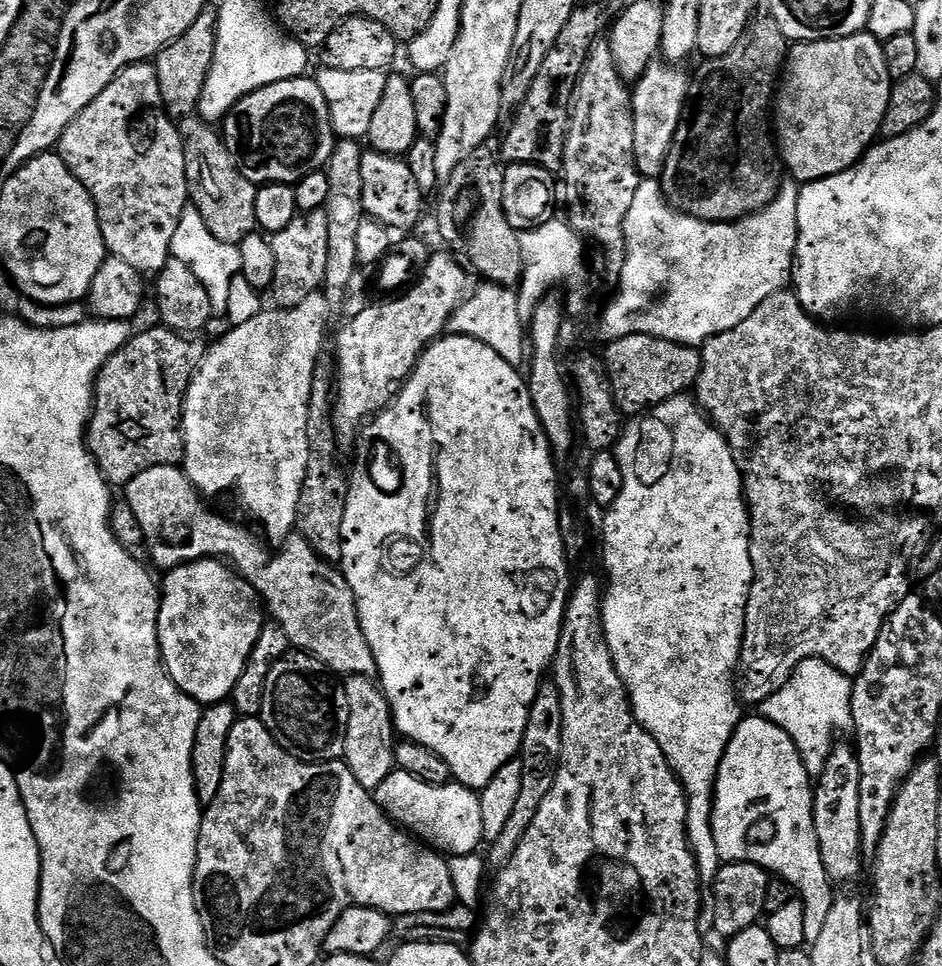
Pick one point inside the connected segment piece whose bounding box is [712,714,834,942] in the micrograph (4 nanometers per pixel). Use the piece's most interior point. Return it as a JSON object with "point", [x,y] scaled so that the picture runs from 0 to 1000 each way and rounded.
{"point":[809,840]}

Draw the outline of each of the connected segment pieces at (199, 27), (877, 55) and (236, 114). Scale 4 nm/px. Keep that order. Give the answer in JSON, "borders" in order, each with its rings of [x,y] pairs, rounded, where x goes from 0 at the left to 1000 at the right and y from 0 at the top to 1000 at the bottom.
{"borders":[[[[228,7],[217,8],[214,14],[210,14],[210,19],[202,23],[197,35],[177,46],[163,60],[168,93],[172,97],[172,111],[188,126],[194,124],[196,120],[209,119],[214,89],[219,89],[219,81],[227,64],[232,18],[232,11]]],[[[924,36],[899,37],[893,41],[864,41],[861,43],[842,45],[834,59],[834,65],[830,71],[830,86],[827,88],[826,98],[822,104],[823,115],[828,115],[825,120],[824,117],[822,120],[823,127],[824,124],[828,127],[828,134],[826,131],[823,134],[822,144],[835,181],[838,178],[842,182],[838,183],[845,188],[861,188],[896,178],[900,174],[906,174],[912,168],[913,163],[926,152],[928,146],[934,141],[936,122],[941,118],[941,110],[945,106],[948,86],[947,78],[941,72],[938,47]]],[[[321,78],[314,83],[293,83],[287,89],[266,95],[261,101],[254,104],[236,125],[236,140],[255,179],[273,193],[313,193],[321,184],[325,184],[325,180],[341,177],[347,171],[359,144],[350,126],[346,101],[342,101],[342,93],[335,88],[334,82],[326,78]]]]}

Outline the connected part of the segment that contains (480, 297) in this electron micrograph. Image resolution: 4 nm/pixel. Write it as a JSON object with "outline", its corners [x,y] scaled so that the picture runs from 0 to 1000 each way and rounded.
{"outline":[[[514,292],[508,296],[511,298],[506,302],[504,299],[485,317],[483,325],[476,330],[475,343],[482,348],[498,348],[520,358],[529,371],[552,381],[558,373],[558,333],[552,328],[549,303],[531,294]]]}

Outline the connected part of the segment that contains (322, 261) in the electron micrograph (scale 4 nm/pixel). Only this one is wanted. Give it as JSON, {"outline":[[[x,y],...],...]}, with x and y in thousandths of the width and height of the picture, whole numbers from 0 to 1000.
{"outline":[[[343,215],[332,219],[318,219],[304,234],[304,238],[288,241],[291,255],[291,292],[287,305],[293,310],[292,318],[311,319],[316,313],[325,313],[329,304],[341,301],[346,288],[346,267],[350,260],[349,234],[346,231],[346,222]]]}

